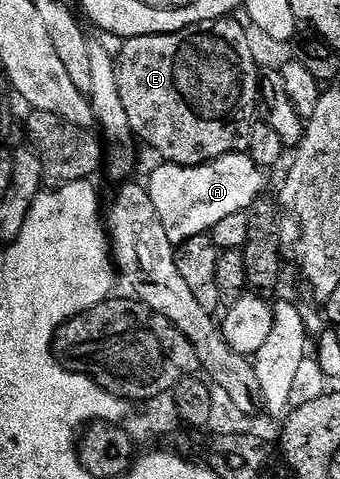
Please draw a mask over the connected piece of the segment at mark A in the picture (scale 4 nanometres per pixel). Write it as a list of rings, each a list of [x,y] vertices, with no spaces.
[[[247,153],[221,156],[196,167],[182,167],[171,162],[161,166],[152,173],[149,190],[153,209],[157,209],[157,217],[161,217],[169,241],[176,245],[208,234],[224,217],[246,212],[247,207],[264,194],[264,168],[256,165]]]

